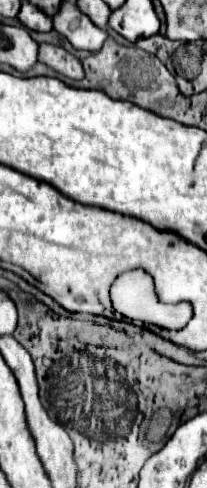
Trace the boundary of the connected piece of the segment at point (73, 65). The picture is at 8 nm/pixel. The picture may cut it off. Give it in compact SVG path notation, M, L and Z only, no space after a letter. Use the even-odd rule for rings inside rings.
M40 44L40 62L44 62L52 70L56 70L56 72L72 78L72 80L84 78L82 62L78 58L74 58L70 52L66 52L62 46Z

